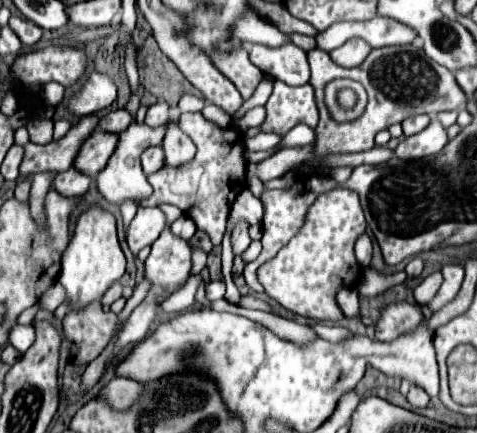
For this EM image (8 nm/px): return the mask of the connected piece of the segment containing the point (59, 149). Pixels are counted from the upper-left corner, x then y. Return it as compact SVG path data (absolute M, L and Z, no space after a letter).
M97 114L83 116L77 124L71 126L71 130L59 142L51 142L45 146L27 142L23 146L25 156L19 168L21 176L33 176L37 172L47 172L47 170L65 172L67 168L71 168L83 142L99 128L99 118L101 116Z

